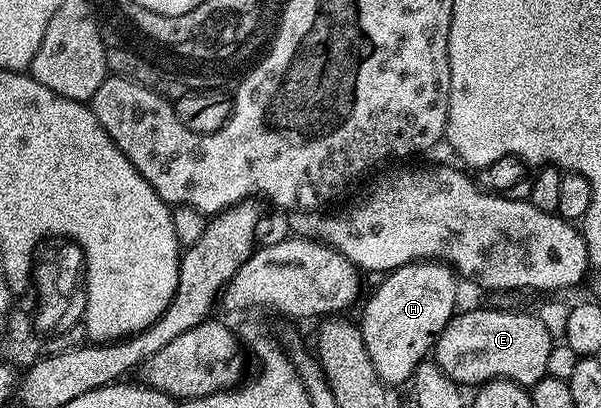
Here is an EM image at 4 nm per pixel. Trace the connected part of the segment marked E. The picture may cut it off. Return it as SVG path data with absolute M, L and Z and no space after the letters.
M492 307L463 311L453 315L436 337L434 358L446 377L461 385L483 385L490 379L509 379L525 389L531 389L546 378L546 361L550 361L554 338L539 314L495 311Z

